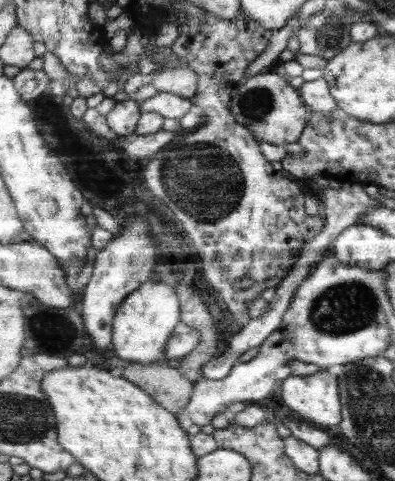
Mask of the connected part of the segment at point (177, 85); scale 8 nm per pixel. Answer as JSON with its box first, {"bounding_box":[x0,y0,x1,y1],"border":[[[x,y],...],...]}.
{"bounding_box":[151,67,197,99],"border":[[[190,67],[162,68],[151,84],[158,92],[169,92],[192,99],[197,94],[197,74]]]}

